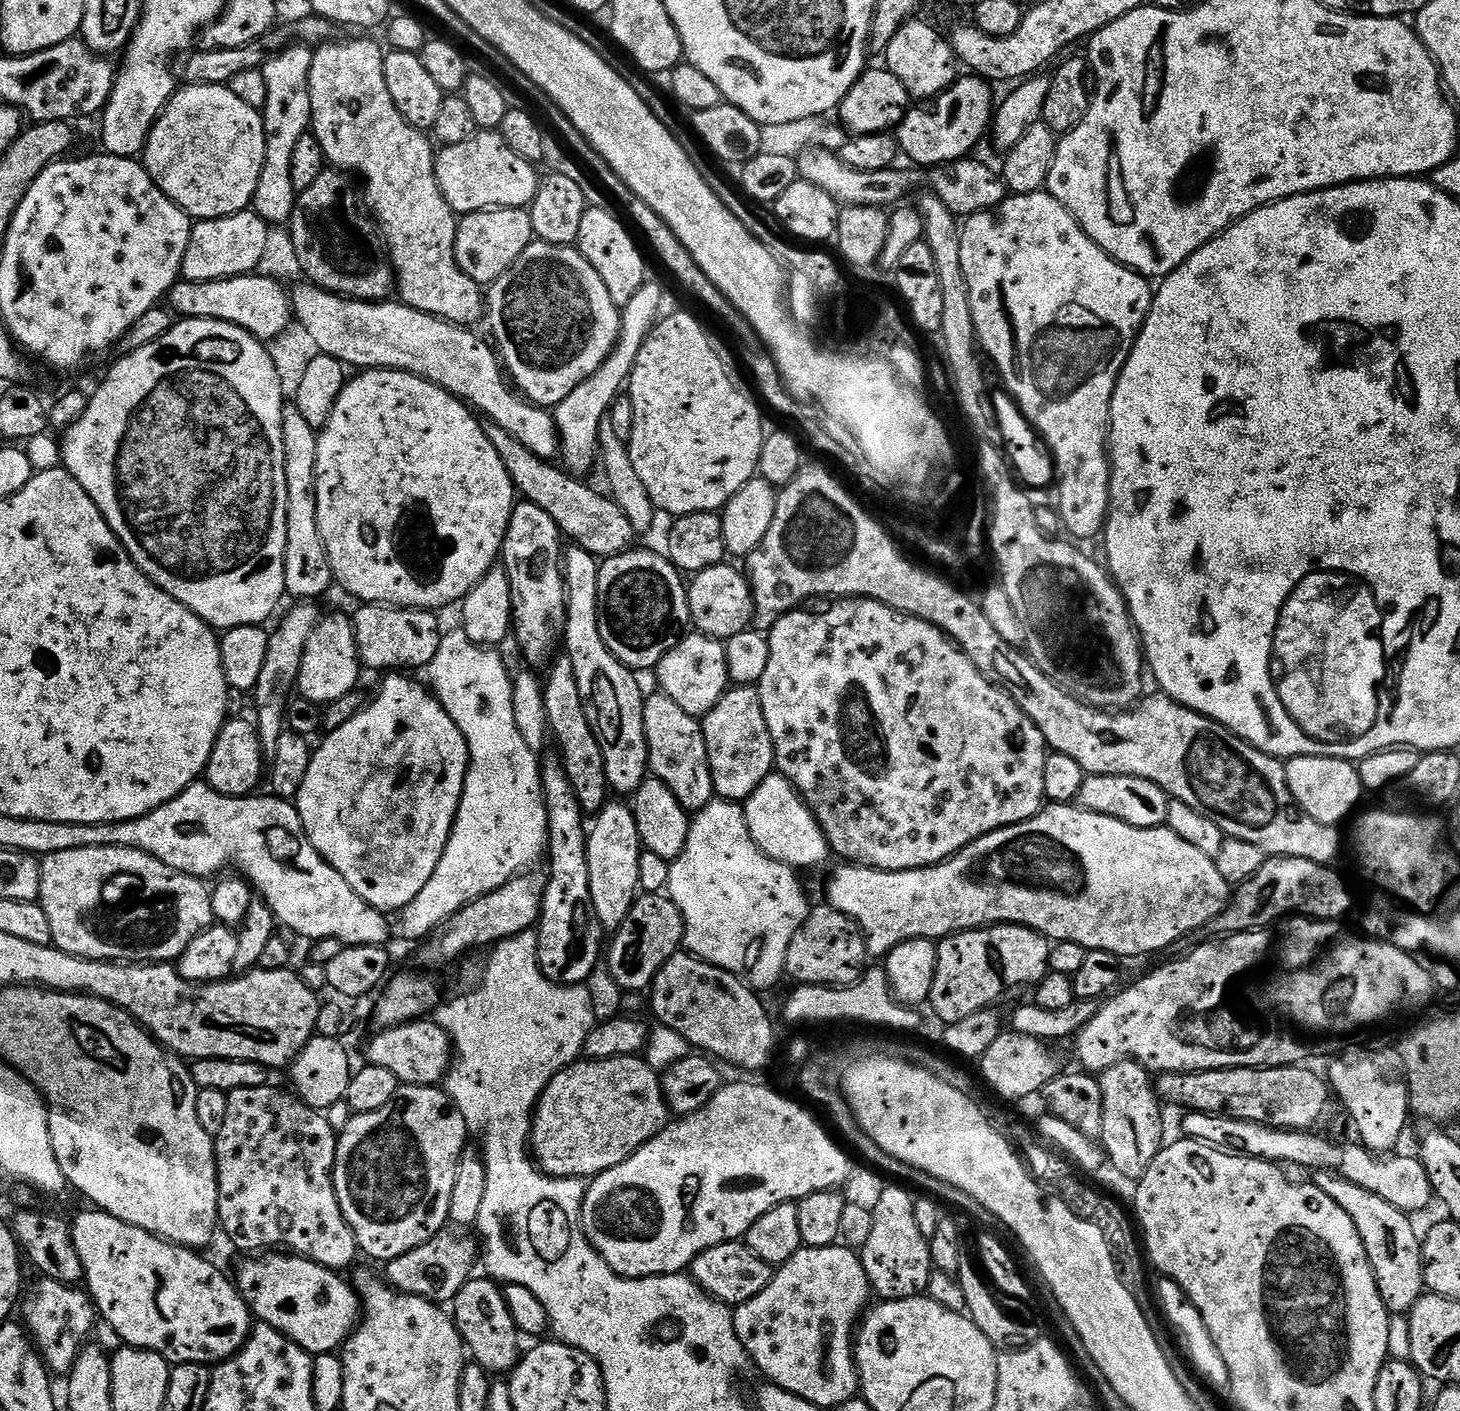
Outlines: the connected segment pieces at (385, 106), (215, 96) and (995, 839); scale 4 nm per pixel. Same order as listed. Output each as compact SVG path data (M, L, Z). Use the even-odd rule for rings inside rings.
M344 40L339 42L329 42L319 45L313 51L312 65L310 66L310 78L308 79L308 89L310 90L310 106L312 107L312 123L310 125L311 135L318 138L318 142L324 151L325 161L333 169L339 170L345 174L353 174L352 172L360 172L360 176L364 179L364 188L362 184L362 192L366 197L367 207L370 209L371 215L380 226L381 232L384 234L384 243L388 246L388 254L392 261L392 267L396 274L395 287L398 289L399 299L411 306L417 308L419 312L425 312L431 316L438 316L442 320L448 321L449 324L458 324L461 326L472 326L476 319L483 317L486 312L486 296L482 291L481 285L475 280L468 277L460 268L460 263L456 260L456 226L458 223L458 214L450 206L450 202L446 202L446 198L442 194L442 190L436 181L436 152L431 139L428 140L423 131L414 126L410 126L410 122L406 122L406 118L402 118L402 114L398 114L398 110L394 106L394 98L390 98L390 90L386 90L386 74L384 73L384 57L385 49L380 49L372 40Z
M188 84L187 86L181 87L179 91L173 95L172 99L169 100L168 105L164 108L164 113L158 117L155 126L150 130L148 145L144 148L142 153L142 163L146 171L150 174L150 178L153 182L155 182L180 209L197 221L217 220L223 216L237 216L238 213L245 211L245 209L255 201L258 182L260 181L262 170L264 169L265 158L266 134L264 133L263 115L261 115L257 109L246 106L246 102L242 102L242 98L238 98L238 94L234 94L231 87L223 84L219 84L218 86L210 86L209 84Z
M1048 806L1036 816L1023 820L1021 824L1012 824L1009 828L999 828L997 832L986 834L966 846L958 854L941 864L929 868L899 868L896 872L887 872L881 868L866 868L863 866L840 866L836 876L828 880L827 907L838 910L843 916L849 916L856 923L857 929L863 936L868 947L869 957L887 957L894 946L907 940L931 940L939 942L945 936L955 936L957 932L969 932L971 928L983 928L993 924L1022 924L1025 928L1032 928L1040 935L1048 937L1049 941L1074 942L1078 946L1089 950L1106 950L1114 955L1127 958L1127 956L1144 956L1147 952L1154 952L1158 948L1168 948L1183 932L1191 928L1200 928L1204 923L1215 921L1225 907L1226 900L1220 897L1220 892L1229 891L1230 885L1218 874L1216 861L1211 856L1202 854L1190 846L1190 842L1182 842L1178 834L1174 834L1167 826L1159 828L1139 828L1130 826L1113 816L1101 812L1091 812L1083 806Z

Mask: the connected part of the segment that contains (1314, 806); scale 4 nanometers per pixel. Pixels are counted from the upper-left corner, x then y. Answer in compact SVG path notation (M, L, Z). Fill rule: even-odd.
M1293 756L1291 760L1287 761L1284 773L1286 774L1286 778L1288 779L1288 788L1292 791L1292 798L1296 801L1297 804L1303 808L1304 812L1308 816L1312 816L1318 821L1318 823L1325 826L1336 826L1339 825L1339 820L1344 820L1348 815L1351 814L1352 811L1355 810L1356 807L1360 804L1360 795L1365 795L1366 789L1364 784L1360 780L1360 769L1357 767L1353 761L1350 760L1339 760L1338 758L1334 758L1333 756Z

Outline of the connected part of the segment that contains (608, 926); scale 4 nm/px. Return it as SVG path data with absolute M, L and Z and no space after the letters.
M620 798L609 799L591 821L586 850L586 866L590 866L590 898L594 902L594 914L600 919L605 933L613 934L619 930L641 895L641 853L638 822L632 813L631 803Z

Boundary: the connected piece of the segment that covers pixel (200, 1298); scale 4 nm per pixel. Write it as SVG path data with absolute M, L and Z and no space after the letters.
M88 1210L92 1212L80 1212L76 1216L76 1221L71 1221L72 1241L74 1242L74 1250L78 1250L78 1258L84 1267L83 1283L86 1286L86 1292L91 1297L92 1303L95 1305L95 1311L121 1336L125 1345L133 1348L145 1348L157 1354L168 1361L169 1365L177 1364L207 1364L215 1366L222 1360L229 1360L231 1356L236 1355L244 1343L248 1340L248 1334L252 1331L254 1317L248 1311L248 1304L240 1297L240 1289L236 1287L231 1279L228 1280L204 1257L199 1251L191 1248L184 1248L180 1244L169 1244L163 1240L161 1236L150 1234L146 1230L142 1230L138 1226L130 1226L126 1222L122 1222L118 1218L114 1218L109 1212L101 1212L99 1210Z

